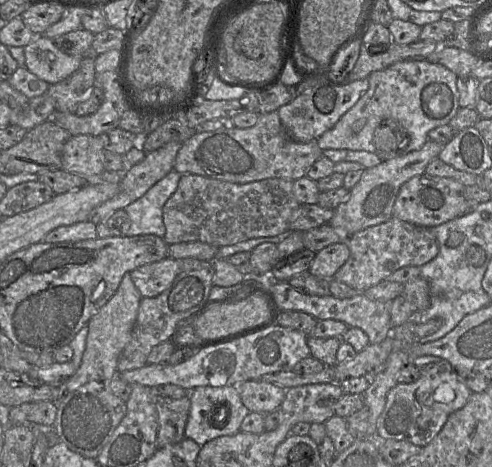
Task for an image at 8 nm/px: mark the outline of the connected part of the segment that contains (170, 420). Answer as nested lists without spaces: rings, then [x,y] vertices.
[[[157,396],[158,448],[177,444],[185,438],[190,405],[188,396],[182,399]]]

